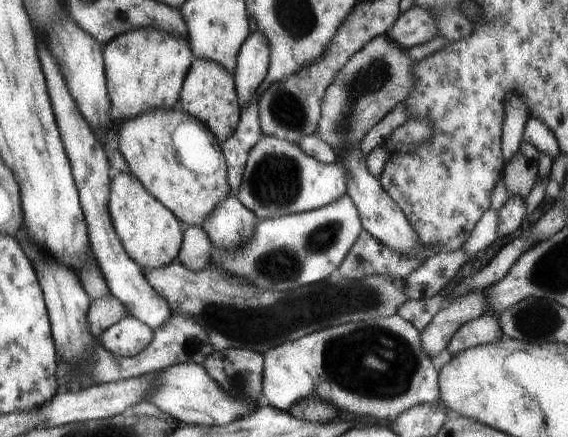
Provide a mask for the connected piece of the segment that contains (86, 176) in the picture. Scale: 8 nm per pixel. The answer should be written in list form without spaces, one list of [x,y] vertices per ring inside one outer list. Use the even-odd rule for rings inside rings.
[[[45,46],[39,48],[39,56],[43,62],[43,70],[49,84],[49,94],[53,100],[53,110],[57,116],[57,124],[65,142],[65,150],[71,164],[72,174],[78,189],[79,199],[86,224],[89,226],[88,240],[90,248],[99,262],[102,274],[107,280],[110,294],[116,297],[126,309],[130,317],[143,322],[153,331],[161,329],[171,318],[170,305],[147,283],[143,277],[142,268],[136,264],[123,249],[117,234],[111,225],[107,211],[109,197],[109,184],[113,176],[113,170],[108,162],[108,156],[103,144],[99,144],[95,132],[90,128],[82,113],[79,111],[75,100],[71,98],[65,80],[53,60],[53,56],[47,52]]]

